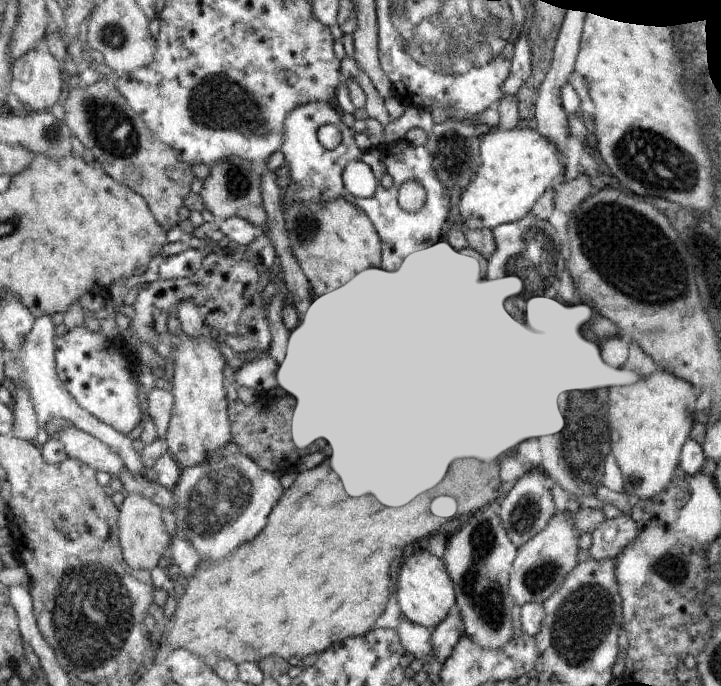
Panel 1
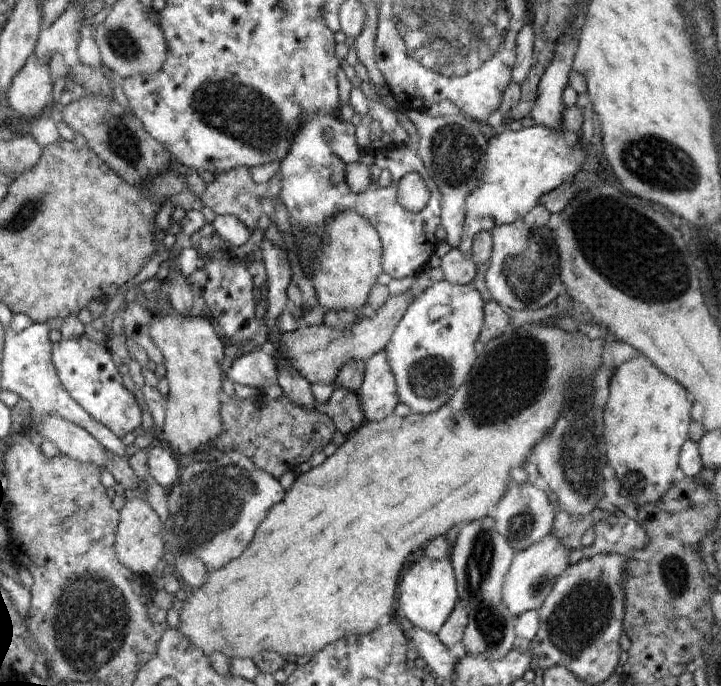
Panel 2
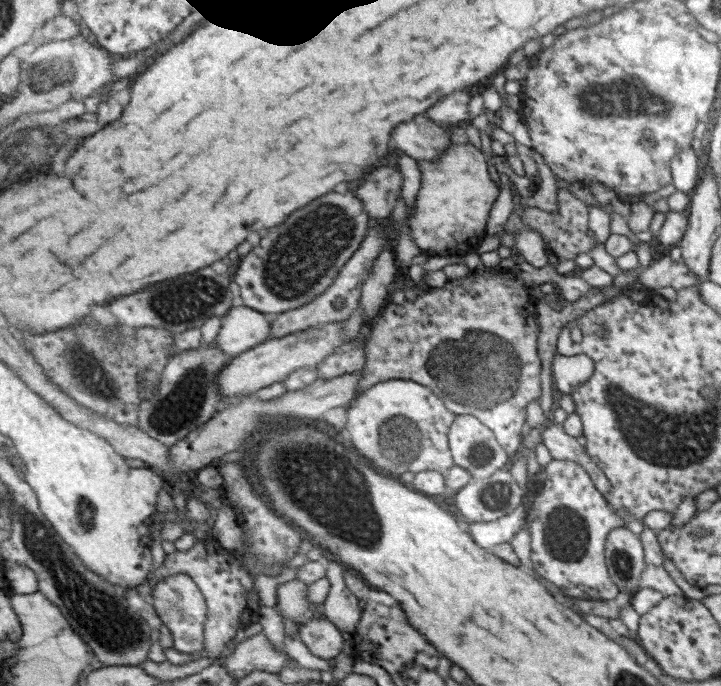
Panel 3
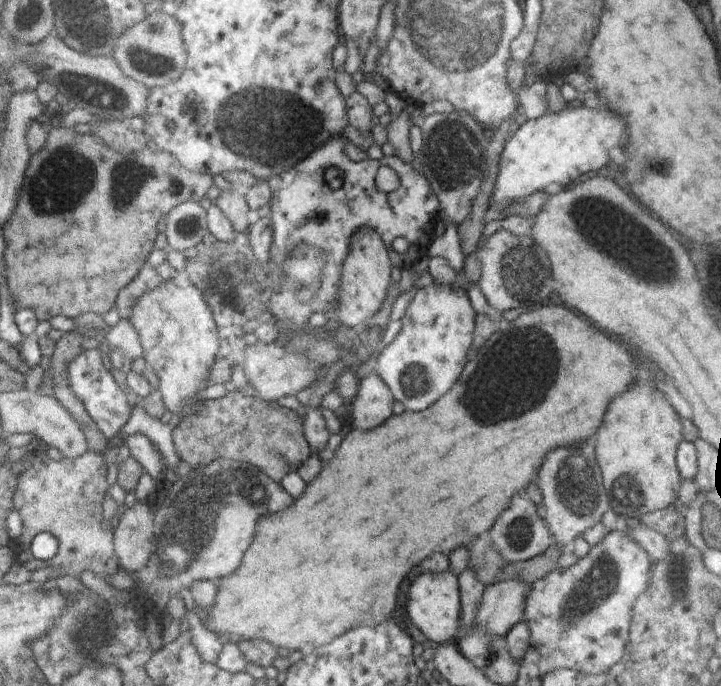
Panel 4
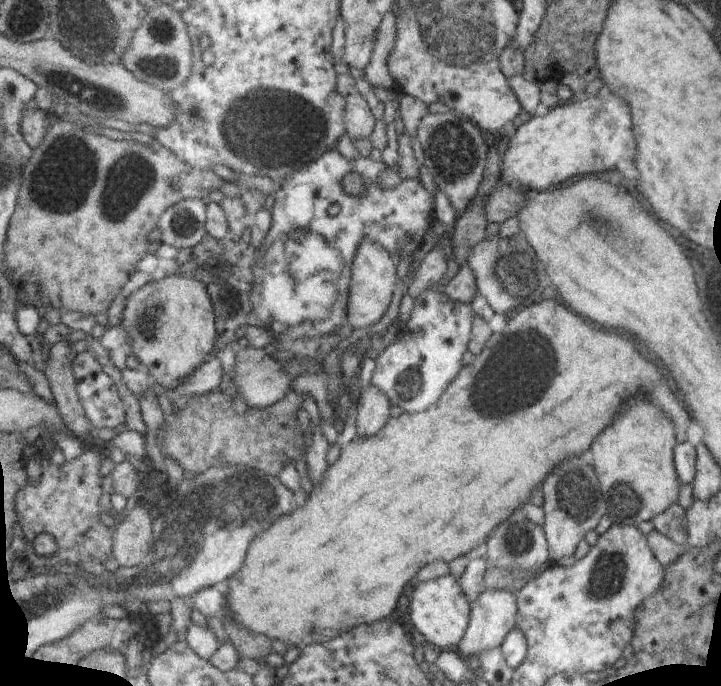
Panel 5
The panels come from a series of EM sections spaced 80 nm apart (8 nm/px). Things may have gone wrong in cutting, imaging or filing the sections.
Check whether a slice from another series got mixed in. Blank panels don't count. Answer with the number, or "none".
3

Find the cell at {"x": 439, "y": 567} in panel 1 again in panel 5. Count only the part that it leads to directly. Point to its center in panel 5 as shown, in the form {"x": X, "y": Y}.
{"x": 439, "y": 610}

